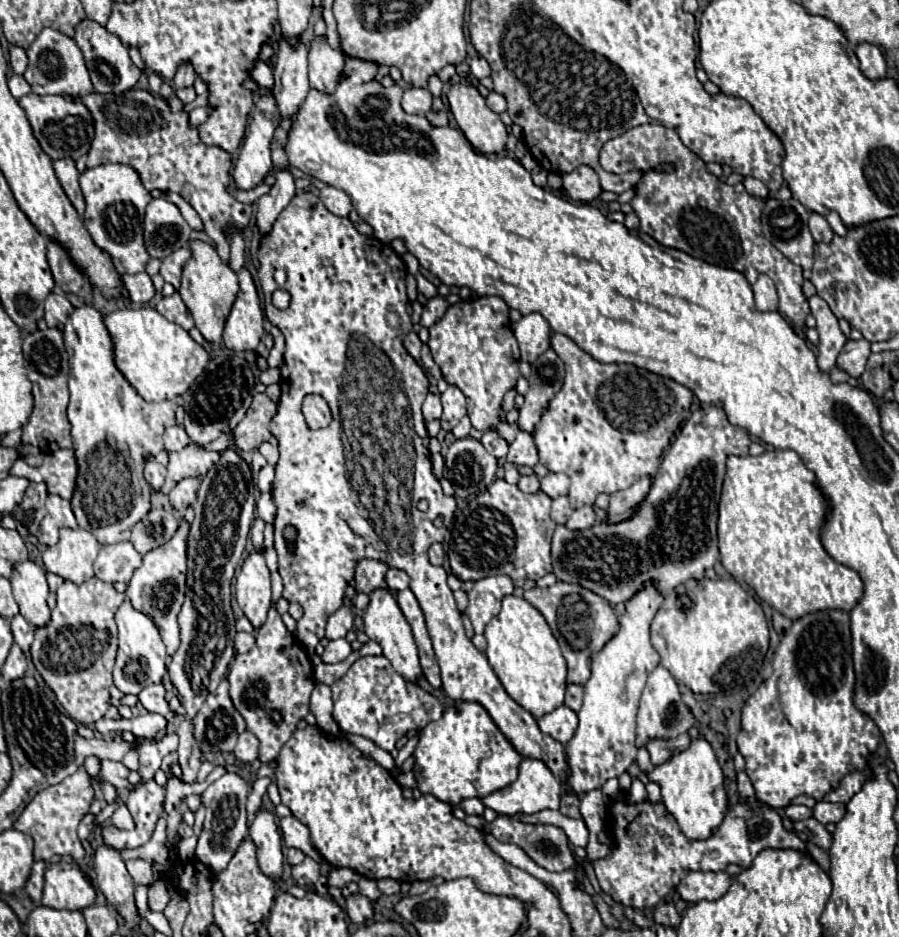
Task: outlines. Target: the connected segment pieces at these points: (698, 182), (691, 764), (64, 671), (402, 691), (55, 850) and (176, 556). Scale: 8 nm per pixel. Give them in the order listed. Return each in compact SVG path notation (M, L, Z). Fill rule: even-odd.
M647 123L641 127L629 129L621 137L605 143L599 159L601 159L601 167L609 173L625 173L625 171L641 171L643 173L639 183L635 185L635 199L631 199L631 207L633 207L635 215L639 217L640 231L651 235L657 243L661 243L665 247L685 251L707 263L727 267L727 269L731 267L737 271L757 271L757 273L769 275L779 293L779 313L785 315L787 319L791 319L797 327L805 329L805 317L809 315L809 305L807 305L805 295L801 293L801 285L803 285L801 267L793 265L779 249L773 247L771 241L767 241L763 237L759 219L761 219L761 211L763 211L765 203L761 199L751 197L741 183L727 185L727 183L719 181L715 175L711 175L707 171L705 163L681 143L679 135L673 129L667 129L663 125ZM661 163L669 163L669 165L673 165L673 169L657 171L655 167L659 167Z
M703 737L693 739L687 749L677 751L667 763L657 765L649 779L659 783L663 803L669 809L669 813L673 813L673 817L677 819L685 837L705 839L711 835L713 827L717 827L725 817L727 811L727 793L723 787L725 777L711 745Z
M91 577L81 587L65 581L57 589L57 605L51 611L49 623L35 629L35 641L31 645L33 665L43 677L45 685L55 693L57 701L63 705L67 715L81 725L97 723L101 717L105 717L105 713L111 707L109 687L113 687L113 665L117 655L117 625L113 621L113 615L121 603L123 595L117 593L113 585L103 583L97 577Z
M361 657L349 671L331 685L335 711L333 717L341 731L357 733L385 751L393 751L397 739L407 731L423 729L427 723L437 721L443 715L443 705L437 697L423 691L417 683L403 679L387 657Z
M81 767L81 771L67 777L57 787L49 787L35 795L35 799L25 807L25 811L19 815L15 829L21 833L27 833L35 841L35 859L47 861L51 855L71 855L75 861L83 859L85 851L77 837L77 827L83 819L83 815L89 811L89 805L93 801L93 787L87 771Z
M183 519L179 523L179 529L167 543L149 551L147 555L143 555L143 565L133 573L133 579L129 581L129 587L127 587L127 597L131 599L133 607L137 611L149 615L153 619L153 623L157 625L157 629L163 637L163 643L167 645L169 655L173 655L179 647L177 615L179 615L179 607L183 605L183 597L185 597L187 535L189 535L189 523Z

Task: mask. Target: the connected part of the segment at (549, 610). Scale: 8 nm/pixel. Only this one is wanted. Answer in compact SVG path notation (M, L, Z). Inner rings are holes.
M559 581L547 589L533 587L525 591L525 599L547 619L555 639L559 641L563 657L569 667L567 683L583 685L589 679L589 665L593 651L599 651L615 635L619 627L611 605L597 593L581 587L579 583L565 583L565 581Z

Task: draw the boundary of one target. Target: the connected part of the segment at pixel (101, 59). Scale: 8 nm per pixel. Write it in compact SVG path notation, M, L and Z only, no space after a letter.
M83 19L77 25L73 39L85 57L85 63L87 63L95 91L99 91L99 93L123 93L123 91L133 89L137 85L141 71L129 59L127 47L115 35L111 35L103 25L99 25L93 19Z

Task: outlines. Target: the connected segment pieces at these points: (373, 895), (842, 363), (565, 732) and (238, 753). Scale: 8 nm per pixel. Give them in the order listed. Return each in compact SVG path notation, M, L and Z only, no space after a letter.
M362 877L358 882L359 892L370 899L371 902L376 901L382 893L377 887L377 881Z
M867 339L847 341L841 355L837 357L837 367L847 371L851 377L861 377L871 355L871 343Z
M561 705L555 711L539 717L537 723L543 733L551 735L559 743L567 743L577 729L577 715L567 705Z
M243 731L235 747L235 757L243 763L253 763L257 759L257 751L259 751L259 739L253 733Z

